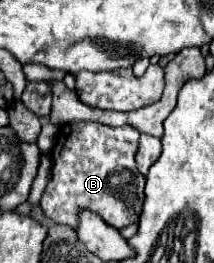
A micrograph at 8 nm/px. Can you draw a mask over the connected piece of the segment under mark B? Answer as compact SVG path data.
M75 122L61 126L51 152L51 180L41 198L45 216L73 228L77 224L77 212L91 208L113 228L135 224L145 198L145 176L137 170L135 162L139 136L139 130L129 124L105 126L97 122Z

